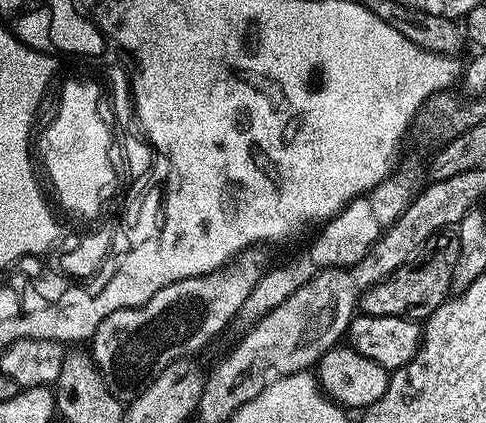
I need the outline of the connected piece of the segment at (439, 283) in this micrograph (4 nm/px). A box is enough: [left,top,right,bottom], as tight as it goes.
[358,229,459,321]

